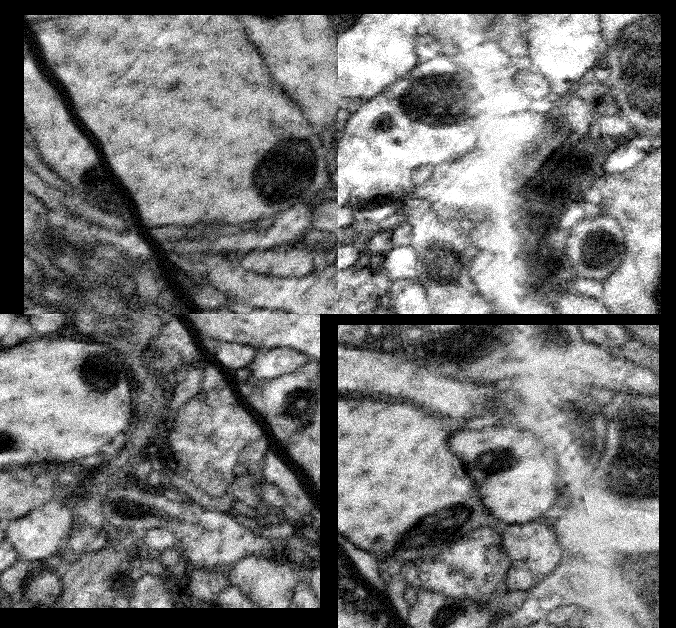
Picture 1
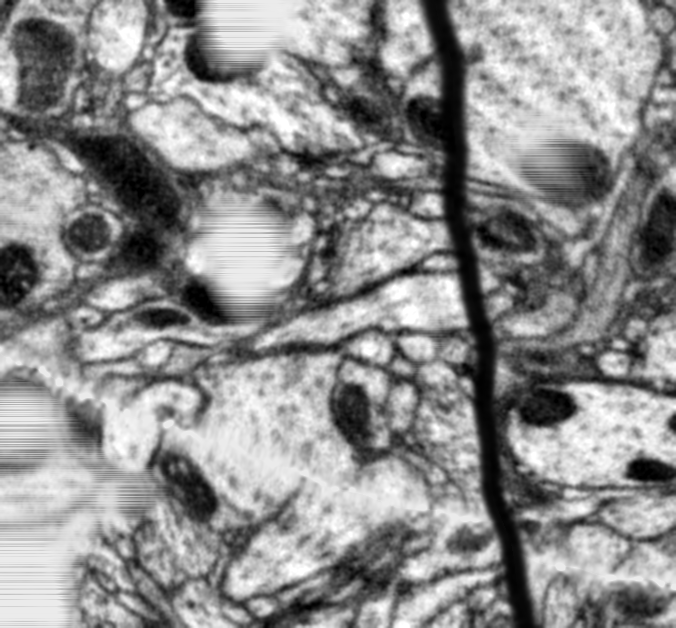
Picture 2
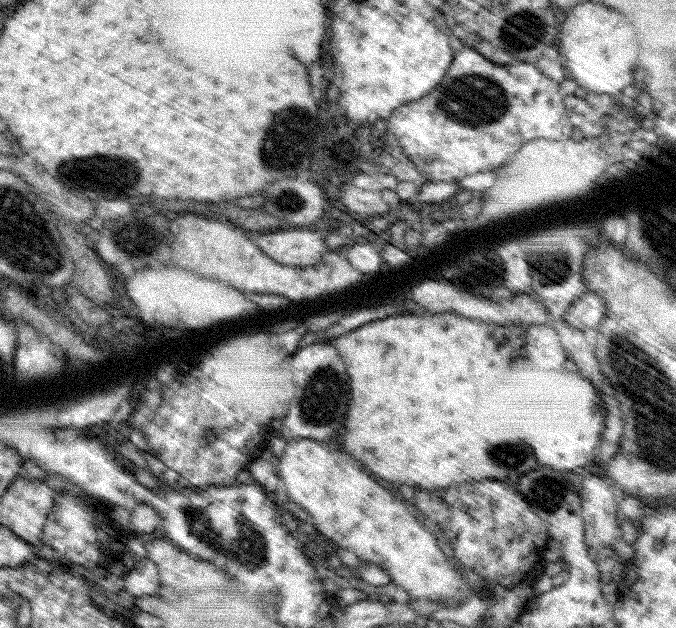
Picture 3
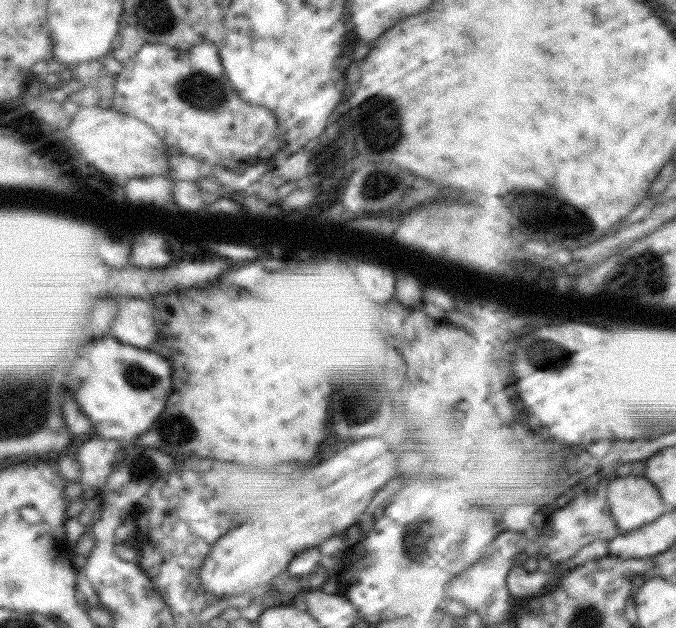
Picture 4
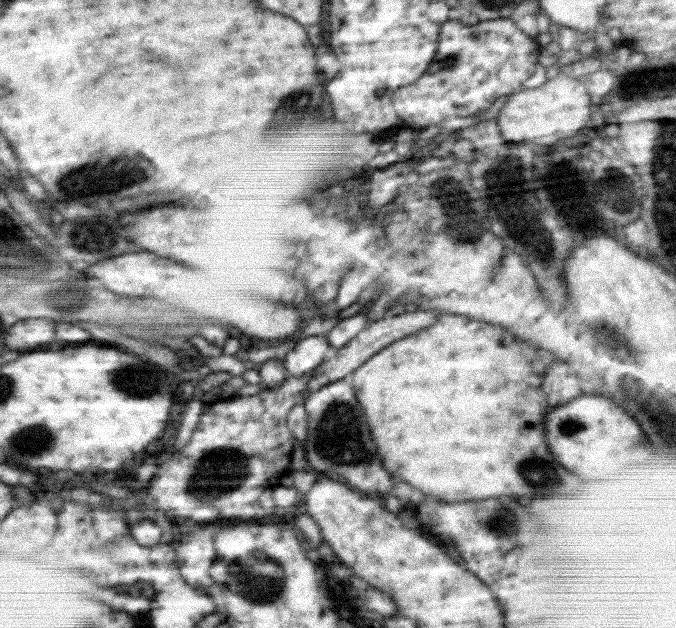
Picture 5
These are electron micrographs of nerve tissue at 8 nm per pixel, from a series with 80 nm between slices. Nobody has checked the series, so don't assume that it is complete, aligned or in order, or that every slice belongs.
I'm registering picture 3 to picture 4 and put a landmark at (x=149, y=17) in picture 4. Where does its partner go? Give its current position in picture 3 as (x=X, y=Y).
(x=531, y=32)

